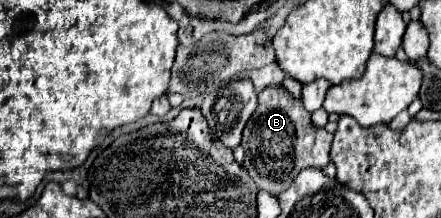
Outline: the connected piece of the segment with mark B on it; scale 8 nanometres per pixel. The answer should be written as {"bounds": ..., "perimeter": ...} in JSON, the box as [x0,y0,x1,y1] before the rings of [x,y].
{"bounds":[243,86,331,196],"perimeter":[[[267,86],[259,94],[259,106],[243,130],[243,166],[255,180],[257,188],[279,196],[279,192],[291,186],[291,180],[295,180],[303,168],[323,168],[331,162],[331,140],[331,134],[311,124],[311,114],[303,108],[301,100],[293,98],[283,86]]]}

